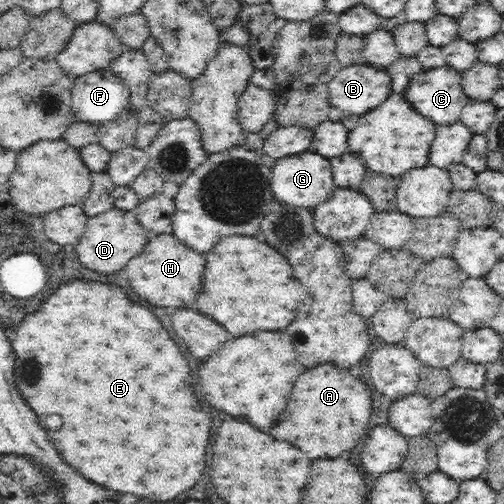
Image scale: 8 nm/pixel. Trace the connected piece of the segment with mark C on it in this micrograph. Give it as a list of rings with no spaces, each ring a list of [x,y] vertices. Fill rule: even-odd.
[[[447,65],[422,72],[410,82],[406,96],[414,110],[428,116],[436,126],[452,126],[469,100],[461,86],[461,76]]]

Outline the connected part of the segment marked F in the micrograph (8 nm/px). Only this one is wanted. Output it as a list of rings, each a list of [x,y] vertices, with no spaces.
[[[110,69],[89,72],[74,79],[72,106],[77,121],[102,126],[129,110],[128,85]]]

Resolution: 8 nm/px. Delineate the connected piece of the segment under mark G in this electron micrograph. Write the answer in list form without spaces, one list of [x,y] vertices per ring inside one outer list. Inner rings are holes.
[[[310,150],[308,152],[282,157],[271,168],[271,191],[276,204],[312,211],[317,204],[328,200],[336,188],[333,183],[331,161]]]

